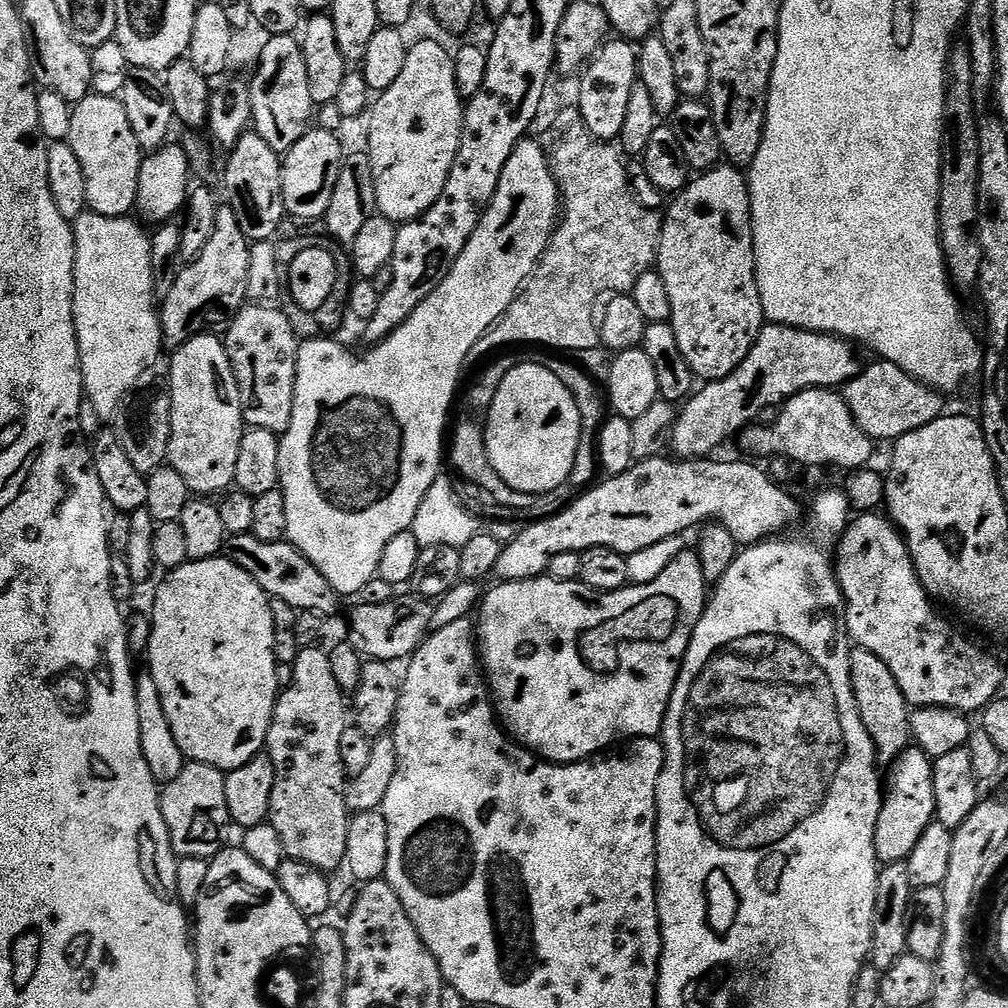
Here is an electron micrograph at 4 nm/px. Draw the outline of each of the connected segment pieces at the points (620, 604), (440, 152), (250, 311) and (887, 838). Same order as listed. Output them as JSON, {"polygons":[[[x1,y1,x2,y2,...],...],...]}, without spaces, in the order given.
{"polygons":[[[694,550,680,552,674,562,670,562,670,566,666,566,666,570,658,574,654,582,641,584,639,587,620,588,617,592,595,592,577,581,555,580,547,574,538,576,535,580,500,582,497,588,490,589,488,593,485,591,478,608,478,655,490,699,503,727,529,752,553,764,577,764,579,760,589,760,591,756,603,753,607,749,604,747,615,740,627,742,642,736,659,737,664,726,664,715,668,713,668,703,672,701,676,679,680,676,680,665,684,662,692,631,701,620,707,601,708,585,700,559]],[[420,40,413,43,406,54,406,66,402,74,386,91,375,97,368,120,368,145,366,151,374,170,376,183,376,212,397,225,409,220,419,220,438,202,446,178,450,178,450,166,458,154,460,135,464,129,465,105,458,94,454,78,454,56,436,40]],[[264,302,245,303,231,317,228,336,223,337,224,348,238,382,244,423,248,428,261,428,283,434,290,426,294,410,296,385,296,349,298,339,288,316,276,306]],[[909,746,887,769,886,787,882,792,878,826,874,830,874,850,881,865,907,861,918,838,936,820,934,802,933,757,926,755,919,746]]]}

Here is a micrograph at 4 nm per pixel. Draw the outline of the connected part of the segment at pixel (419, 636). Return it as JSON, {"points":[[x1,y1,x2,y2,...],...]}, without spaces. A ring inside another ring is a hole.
{"points":[[415,594,407,595,401,600,399,597,390,602,381,602,379,606,355,605,356,609,348,616,346,640,354,646,359,656,368,660,404,662,424,643,432,628,433,605]]}

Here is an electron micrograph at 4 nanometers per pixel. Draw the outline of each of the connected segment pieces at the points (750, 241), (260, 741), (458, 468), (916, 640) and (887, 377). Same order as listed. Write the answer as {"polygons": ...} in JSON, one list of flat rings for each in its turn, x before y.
{"polygons":[[[717,166,699,173,697,178,689,179,688,185,682,191,675,193,676,200,667,205,660,225,660,248,656,252,655,267,660,273,662,282,666,282,666,294,670,294,670,310,672,319,670,326,674,330,674,338,678,338,678,350,682,350,682,358,693,370,701,381,711,382,726,378,750,354,754,342,758,338,761,328,766,323,766,317,762,310,762,302,758,294,758,282,756,281,756,259,754,258,754,238,752,237,752,203,748,193,748,181,745,173,735,166]],[[223,555,215,556,209,560,189,560,181,568,171,569,168,576,160,584,160,589,156,592,156,597,152,600,152,633,148,636,148,664,147,671,152,673,154,686,158,686,158,694,162,702,162,710,166,714,166,722,170,722,170,730,174,734,174,742,182,750,185,761,194,764,209,764,219,768,221,772,227,774,233,772,238,766,246,766,250,758,261,755,266,748,266,732,263,727,272,718,272,711,276,708,276,671,278,665,274,654,274,618,272,617,272,605,270,597,242,570,234,561,225,558]],[[460,416,455,421,455,424,451,429,450,443,446,448,446,456,450,461,450,468,460,475,462,479,469,480,474,487,481,488,494,503,501,504,504,508,513,508,516,512,540,512,543,508,549,508,547,511,555,514,561,512,563,508,567,508,577,496,581,495,593,483,592,475,595,474,596,468,598,469,598,436,588,436,588,444,586,444,584,450,582,450,582,445,578,446,578,454,574,458,574,466,572,467,570,478,566,478,566,482,562,486,558,486,558,490,548,493,547,496,535,496,534,494,526,494,525,492,514,490,510,485,501,481,500,475,496,473,488,457,484,426,468,424,468,420,464,416]],[[870,511,857,515,839,533,840,545,834,551,836,580,844,595,844,622,851,643,855,647,870,650,870,654,878,654,878,658,890,666,890,674,894,674,909,705,916,708,953,708,961,714,979,713,990,701,1001,695,1003,666,990,653,983,652,974,641,959,636,936,613,937,605,930,599,918,578,912,556,908,553,908,544,900,535,899,528,887,515,876,515,880,514]],[[877,359,876,364,865,367,860,373,843,385,842,395,849,407,853,421,876,442,895,442,910,430,918,430,939,416,945,415,945,397,934,388,906,374,894,362]]]}

